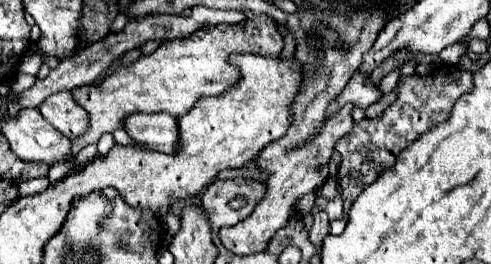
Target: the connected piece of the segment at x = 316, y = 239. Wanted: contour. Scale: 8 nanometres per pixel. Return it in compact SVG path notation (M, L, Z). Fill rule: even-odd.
M316 204L316 206L312 208L312 218L314 218L314 224L312 224L312 228L310 228L310 240L312 240L314 246L320 248L324 236L328 234L328 216L326 216L326 212Z

